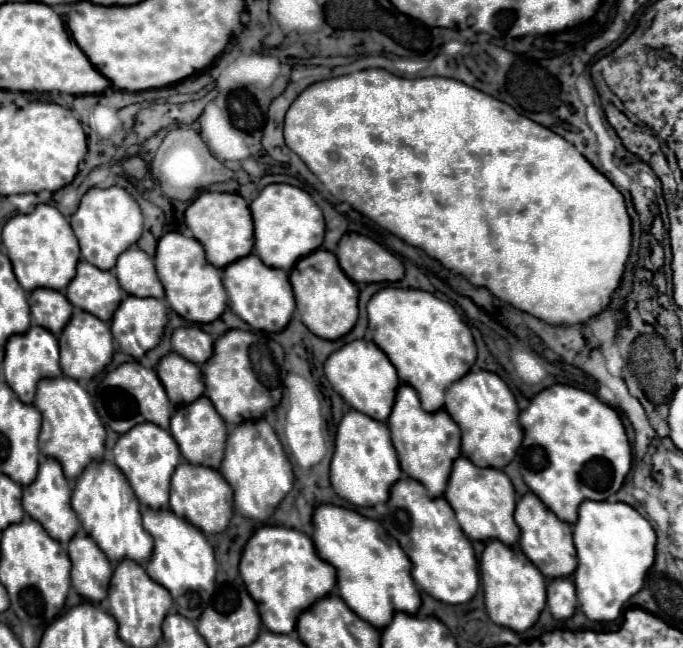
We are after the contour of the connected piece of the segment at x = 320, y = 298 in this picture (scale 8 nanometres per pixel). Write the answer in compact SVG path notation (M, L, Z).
M317 250L307 258L301 258L299 264L289 272L289 280L295 292L297 310L303 324L323 340L337 340L345 336L357 322L357 286L341 272L335 256L327 250Z

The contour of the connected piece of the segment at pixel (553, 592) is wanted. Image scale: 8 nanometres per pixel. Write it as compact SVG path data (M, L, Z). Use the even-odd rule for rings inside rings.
M555 578L547 584L547 606L553 618L567 620L575 614L577 596L573 582L569 578Z

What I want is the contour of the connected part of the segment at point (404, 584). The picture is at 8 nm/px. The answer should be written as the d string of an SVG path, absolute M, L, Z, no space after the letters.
M323 504L313 514L313 526L315 548L325 562L335 566L339 596L357 616L373 624L373 628L383 630L385 624L393 620L393 612L417 614L421 596L411 578L409 556L405 556L397 540L393 540L379 522L347 508Z

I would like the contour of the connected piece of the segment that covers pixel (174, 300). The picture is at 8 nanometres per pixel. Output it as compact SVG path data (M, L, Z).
M169 232L157 244L155 266L159 280L165 286L165 298L181 318L195 324L209 324L217 320L227 308L225 288L221 288L221 270L205 260L203 246L185 234Z

